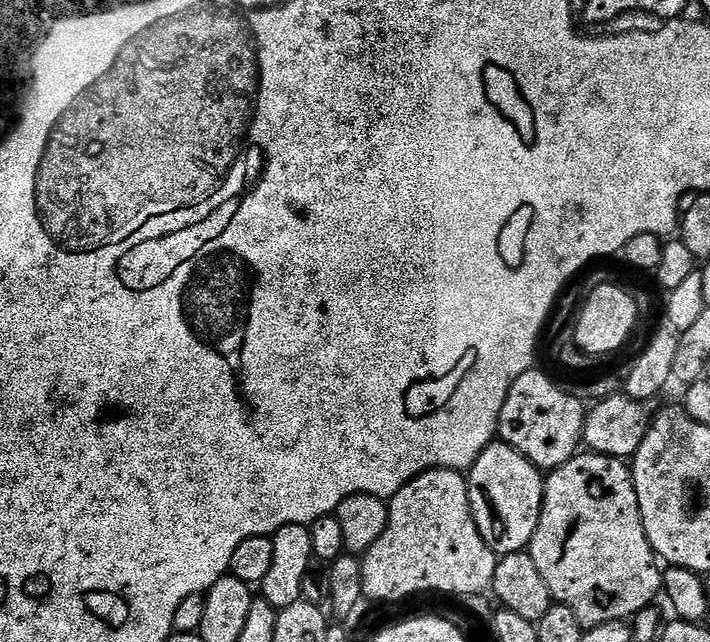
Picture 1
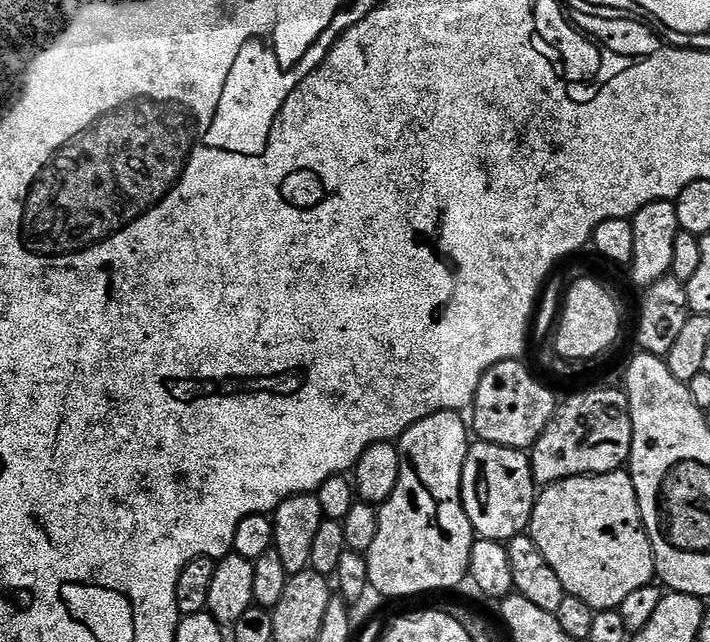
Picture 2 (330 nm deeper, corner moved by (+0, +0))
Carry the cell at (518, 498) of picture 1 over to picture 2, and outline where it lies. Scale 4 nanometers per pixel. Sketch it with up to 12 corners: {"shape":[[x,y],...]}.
{"shape":[[473,443],[460,493],[477,537],[529,531],[538,485],[521,449]]}

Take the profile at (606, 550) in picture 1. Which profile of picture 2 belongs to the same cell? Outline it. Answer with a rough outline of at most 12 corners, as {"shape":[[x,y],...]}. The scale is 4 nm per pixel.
{"shape":[[624,470],[537,495],[530,535],[597,612],[653,583]]}

